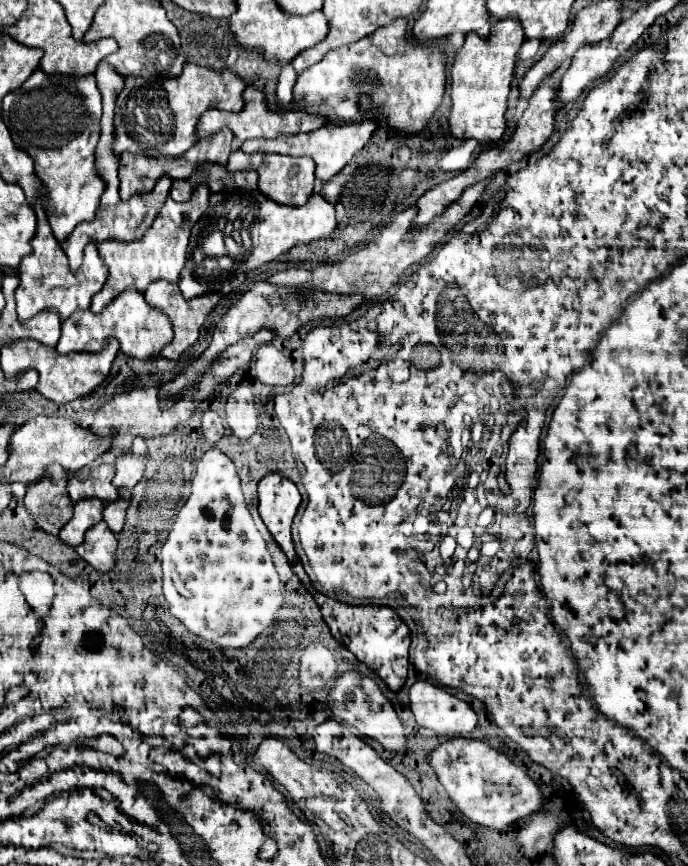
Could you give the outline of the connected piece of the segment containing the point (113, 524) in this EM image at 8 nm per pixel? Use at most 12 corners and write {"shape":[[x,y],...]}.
{"shape":[[129,490],[105,504],[103,520],[111,532],[121,532],[129,506]]}

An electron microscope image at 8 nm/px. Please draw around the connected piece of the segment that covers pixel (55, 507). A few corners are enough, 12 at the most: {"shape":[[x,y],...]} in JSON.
{"shape":[[59,464],[23,498],[37,528],[57,536],[73,516]]}

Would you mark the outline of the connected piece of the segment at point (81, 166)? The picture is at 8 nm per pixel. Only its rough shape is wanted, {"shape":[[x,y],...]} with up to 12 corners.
{"shape":[[35,70],[3,98],[62,244],[95,218],[95,74]]}

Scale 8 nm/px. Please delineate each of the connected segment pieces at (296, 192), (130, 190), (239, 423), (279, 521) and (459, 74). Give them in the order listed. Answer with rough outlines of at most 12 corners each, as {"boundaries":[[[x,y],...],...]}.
{"boundaries":[[[235,150],[229,172],[255,170],[259,190],[289,206],[309,200],[315,162],[307,156]],[[121,154],[119,194],[147,194],[157,178],[187,178],[199,166]],[[237,386],[225,404],[237,438],[257,430],[259,410],[247,386]],[[279,472],[267,480],[267,528],[291,536],[301,502],[297,486]],[[515,16],[471,32],[451,68],[455,138],[495,144],[527,38]]]}

